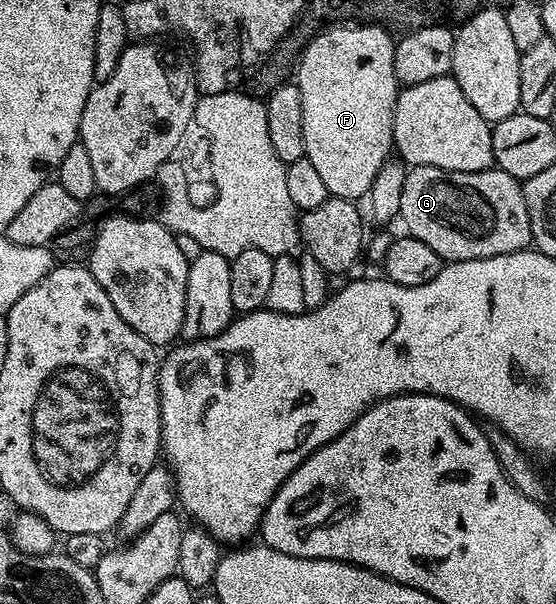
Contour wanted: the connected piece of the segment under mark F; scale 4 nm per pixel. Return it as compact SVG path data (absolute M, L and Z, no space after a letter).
M330 26L322 30L305 46L295 67L295 82L303 97L305 158L315 165L332 198L354 201L364 200L368 196L375 177L385 163L390 162L394 150L393 114L399 94L393 56L394 36L384 27L361 26L365 27Z

